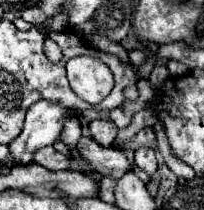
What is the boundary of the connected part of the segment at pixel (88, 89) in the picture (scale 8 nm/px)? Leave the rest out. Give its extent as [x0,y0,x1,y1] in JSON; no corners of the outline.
[66,57,112,105]

